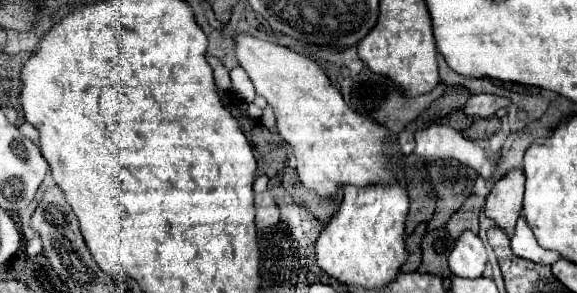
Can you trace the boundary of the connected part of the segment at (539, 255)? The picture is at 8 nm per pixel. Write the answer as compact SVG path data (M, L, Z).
M521 215L517 225L515 225L515 231L513 231L513 237L511 237L511 249L517 257L521 259L527 259L527 261L533 261L533 263L547 263L547 265L553 265L555 261L561 259L559 253L555 251L547 251L543 249L537 241L535 241L535 235L533 231L529 229L525 217Z

